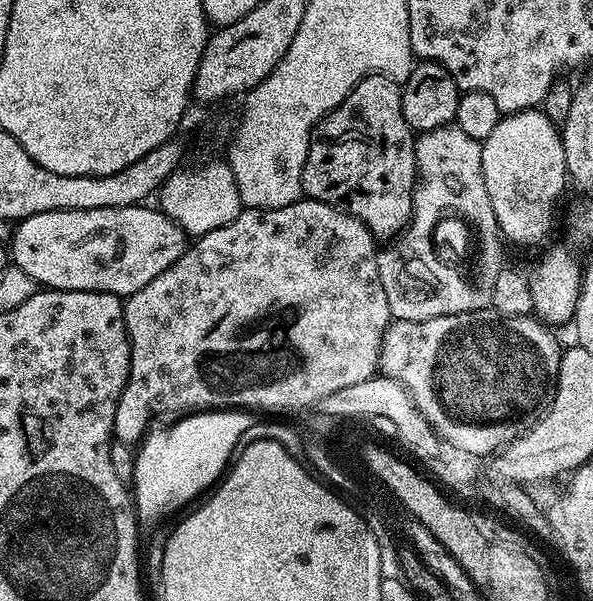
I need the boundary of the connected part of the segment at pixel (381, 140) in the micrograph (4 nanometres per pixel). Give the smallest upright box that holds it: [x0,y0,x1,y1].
[301,76,419,238]

